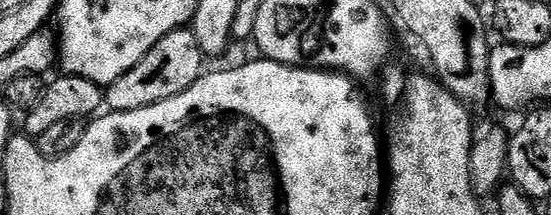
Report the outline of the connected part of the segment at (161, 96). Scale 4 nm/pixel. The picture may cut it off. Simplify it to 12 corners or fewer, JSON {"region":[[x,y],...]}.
{"region":[[191,29],[169,32],[106,87],[112,114],[185,92],[205,73]]}

